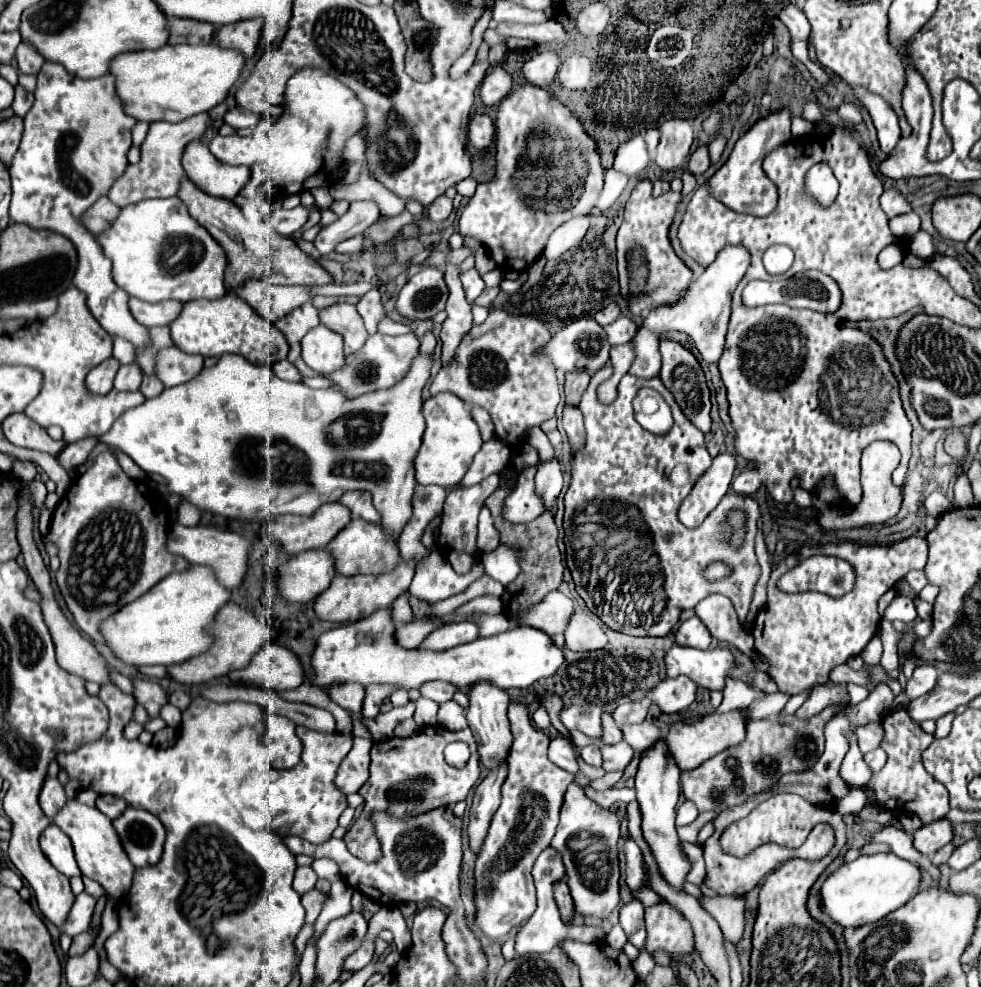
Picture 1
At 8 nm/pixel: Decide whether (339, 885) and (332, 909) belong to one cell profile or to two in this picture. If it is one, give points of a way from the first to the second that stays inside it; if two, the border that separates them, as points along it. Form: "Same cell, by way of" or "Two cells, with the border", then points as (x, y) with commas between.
Same cell, by way of (338, 898)

